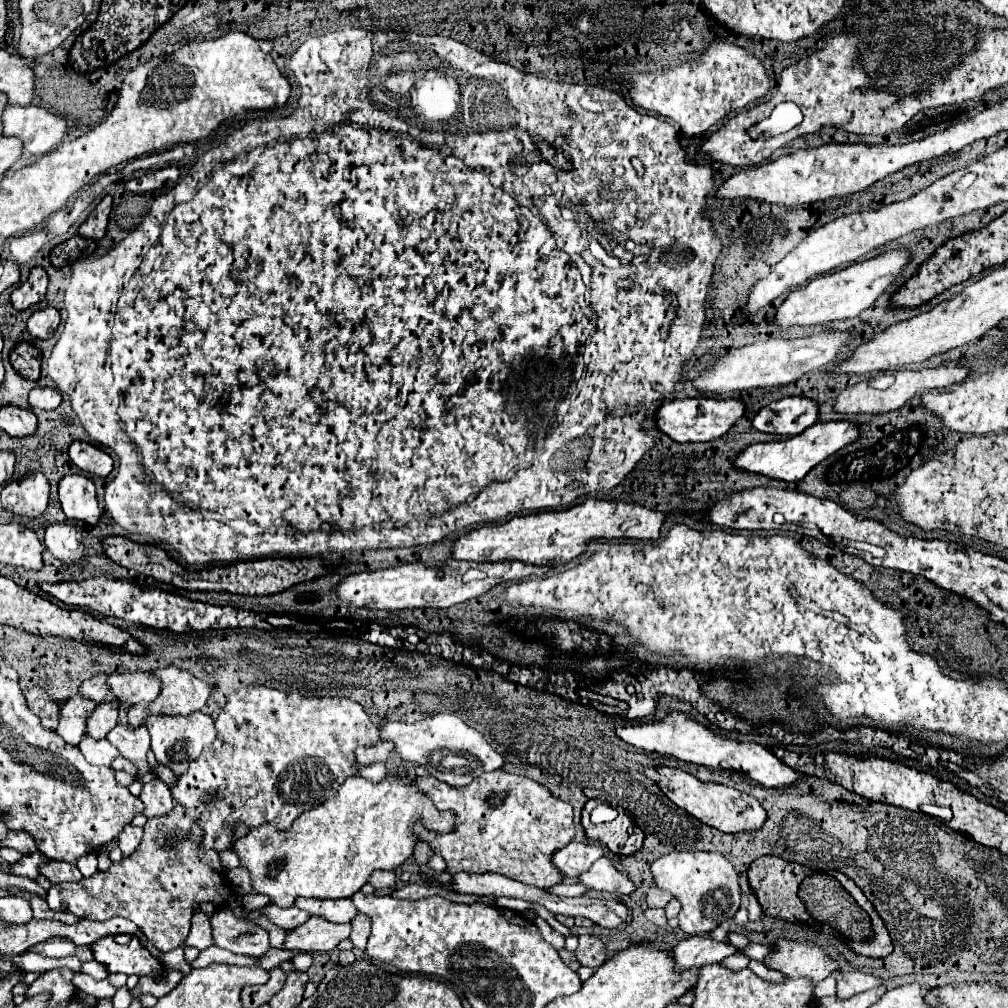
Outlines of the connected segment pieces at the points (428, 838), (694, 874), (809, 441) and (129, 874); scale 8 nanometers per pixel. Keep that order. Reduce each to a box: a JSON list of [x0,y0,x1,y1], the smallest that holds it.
[[414,770,574,888],[650,852,740,936],[736,420,860,482],[46,806,228,952]]

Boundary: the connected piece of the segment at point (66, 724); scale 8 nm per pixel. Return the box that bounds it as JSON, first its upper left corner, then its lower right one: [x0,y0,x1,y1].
[56,694,96,746]

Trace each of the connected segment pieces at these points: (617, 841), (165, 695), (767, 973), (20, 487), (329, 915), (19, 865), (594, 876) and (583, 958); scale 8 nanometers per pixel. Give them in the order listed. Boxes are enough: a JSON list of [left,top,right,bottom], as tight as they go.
[[582,810,644,856],[128,668,210,726],[748,960,786,982],[2,472,48,518],[296,898,358,922],[8,852,48,880],[578,856,634,896],[576,934,606,968]]

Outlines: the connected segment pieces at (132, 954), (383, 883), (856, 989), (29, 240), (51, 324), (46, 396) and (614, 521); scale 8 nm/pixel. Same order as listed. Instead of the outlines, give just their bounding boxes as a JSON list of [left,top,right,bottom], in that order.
[[92,936,164,976],[370,870,398,890],[836,972,880,1000],[10,232,46,264],[28,308,60,340],[30,388,62,410],[452,500,664,566]]

